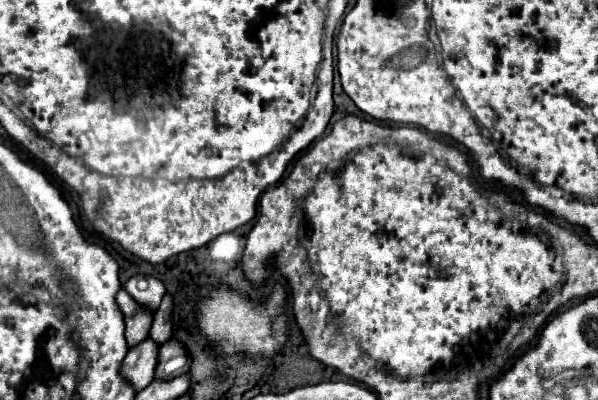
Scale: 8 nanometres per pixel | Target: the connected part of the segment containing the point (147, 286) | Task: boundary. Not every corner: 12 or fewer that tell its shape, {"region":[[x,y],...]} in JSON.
{"region":[[133,276],[126,290],[140,306],[160,306],[164,284],[152,276]]}

